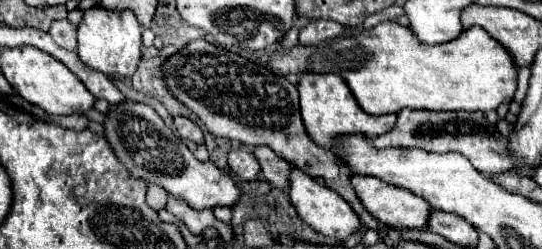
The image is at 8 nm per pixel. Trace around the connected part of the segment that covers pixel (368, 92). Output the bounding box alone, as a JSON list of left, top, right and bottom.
[306,21,518,115]

